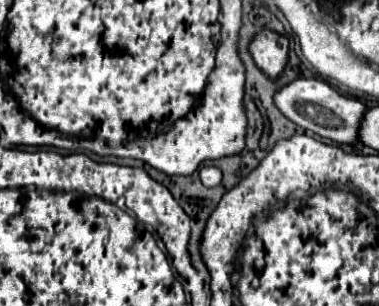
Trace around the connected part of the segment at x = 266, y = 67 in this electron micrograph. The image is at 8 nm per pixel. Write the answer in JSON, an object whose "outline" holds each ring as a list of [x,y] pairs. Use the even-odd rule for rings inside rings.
{"outline":[[[262,31],[250,45],[254,63],[270,77],[278,79],[288,63],[288,39],[274,31]]]}

